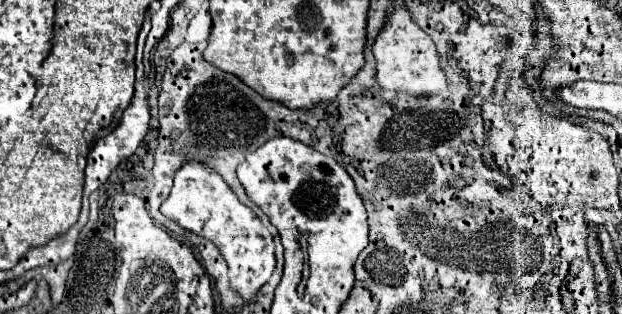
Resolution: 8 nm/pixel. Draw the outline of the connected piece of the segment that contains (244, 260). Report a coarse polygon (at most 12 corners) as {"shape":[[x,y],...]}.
{"shape":[[187,158],[161,214],[209,238],[253,298],[273,236],[207,164]]}

